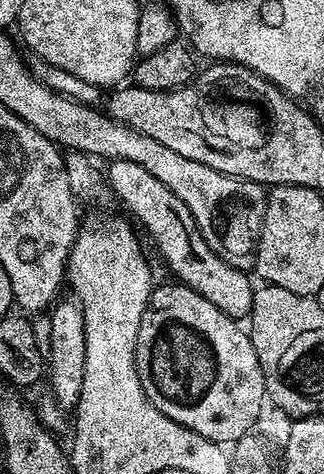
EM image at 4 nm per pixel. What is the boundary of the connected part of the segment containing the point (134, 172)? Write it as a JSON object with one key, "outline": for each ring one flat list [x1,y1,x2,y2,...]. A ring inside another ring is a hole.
{"outline":[[114,158,108,163,107,186,113,189,113,194,145,225,147,233,153,237,157,250,163,261,169,265,169,270,177,274,178,283,189,286,199,292,215,308,223,311,228,318,241,320,253,308,254,283,249,283,250,275,244,270,227,264,211,248,207,248,207,240,199,232,195,220,191,216,191,208,163,184,163,180,151,176,143,164,135,164,131,160]]}

